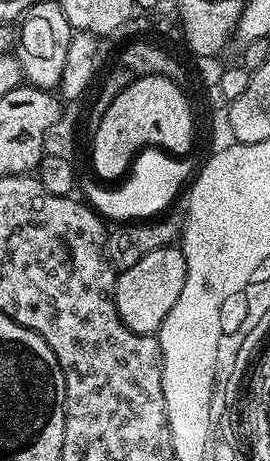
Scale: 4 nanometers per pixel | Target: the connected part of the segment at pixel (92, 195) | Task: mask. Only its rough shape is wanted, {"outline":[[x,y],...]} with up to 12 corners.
{"outline":[[146,148],[128,174],[80,192],[116,222],[148,220],[175,198],[193,170],[188,160]]}

